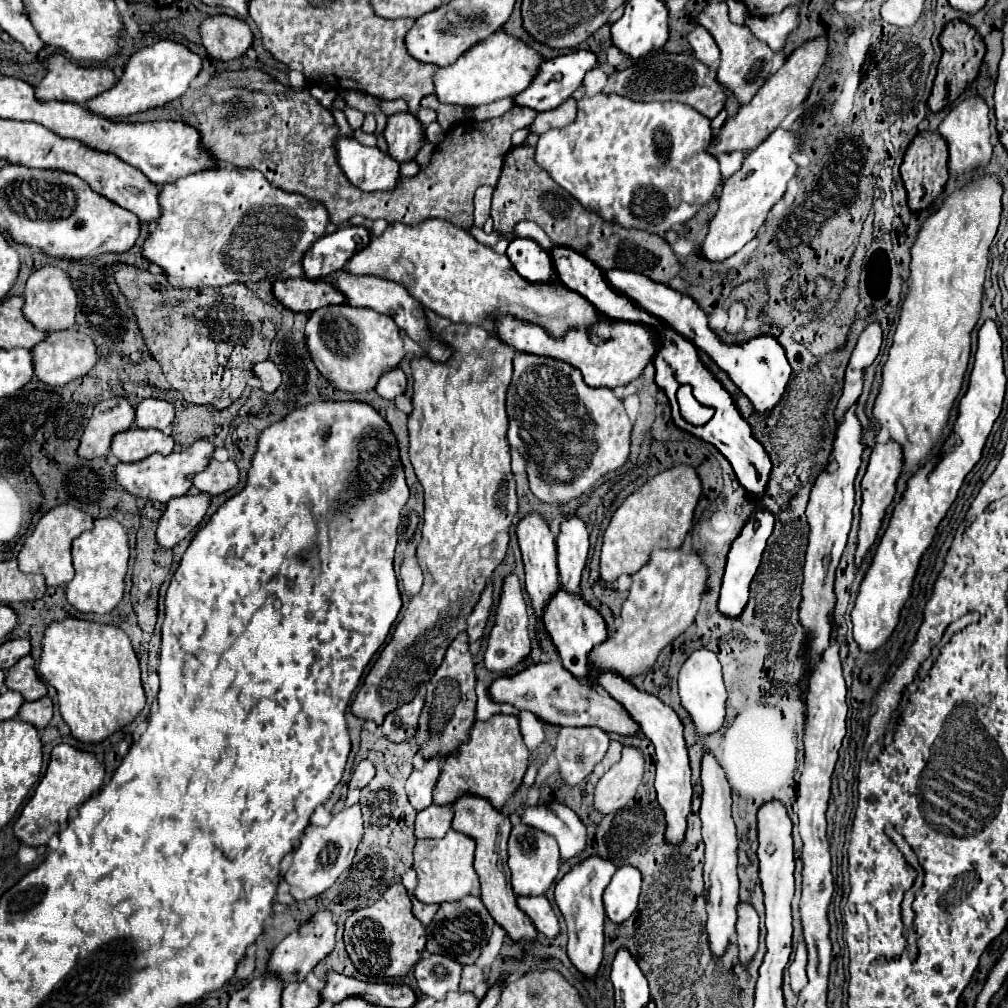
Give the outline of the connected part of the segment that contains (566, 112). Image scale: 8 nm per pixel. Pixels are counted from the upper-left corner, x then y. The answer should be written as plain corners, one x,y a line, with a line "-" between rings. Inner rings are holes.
568,99
558,109
538,113
538,117
532,123
532,133
540,135
546,133
548,129
562,129
564,125
570,125
572,121
576,121
576,113
578,113
576,105
578,105
576,99

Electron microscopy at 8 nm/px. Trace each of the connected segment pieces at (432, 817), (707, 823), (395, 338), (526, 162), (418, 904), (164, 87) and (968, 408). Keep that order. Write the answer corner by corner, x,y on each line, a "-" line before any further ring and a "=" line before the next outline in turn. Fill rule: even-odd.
430,805
422,809
416,817
416,837
418,839
440,839
448,833
454,811
448,805
=
704,755
702,759
702,837
706,843
706,861
704,861
704,891
706,891
706,911
708,911
708,943
714,959
720,959
730,941
736,937
736,909
740,905
738,899
738,875
736,875
736,825
730,817
732,795
730,785
726,781
724,769
712,755
=
330,305
316,309
306,323
306,345
318,371
338,389
362,393
376,387
382,373
398,367
404,357
402,337
392,317
374,309
=
528,145
512,147
504,159
502,175
492,197
492,219
494,229
502,231
508,239
514,237
514,225
518,221
534,221
548,233
554,245
564,245
582,253
604,271
628,269
660,283
668,283
682,271
682,263
666,239
638,229
624,229
616,223
604,221
592,211
586,211
568,191
556,185
540,165
536,165
534,147
=
412,897
412,903
414,903
414,907
412,907
414,915
416,915
424,925
428,925
430,919
436,915
438,905
424,905
422,901
416,901
416,897
=
160,39
154,45
138,49
128,65
116,87
100,93
96,99
88,103
88,109
96,115
114,119
114,117
126,117
138,111
146,111
152,107
160,107
172,99
182,97
190,83
198,77
202,71
202,57
194,51
190,51
186,45
172,41
172,39
=
986,321
978,331
978,349
974,355
974,367
970,373
968,391
960,399
958,419
952,435
944,443
944,457
934,469
922,467
910,481
902,501
896,505
886,533
880,537
880,545
872,559
872,565
860,585
856,605
852,609
854,641
864,653
874,653
888,643
894,633
900,613
910,599
912,583
918,573
922,555
936,537
940,521
946,517
950,505
956,501
958,491
966,475
982,457
982,449
992,431
994,421
1000,415
1006,393
1006,375
1002,359
1002,337
994,321

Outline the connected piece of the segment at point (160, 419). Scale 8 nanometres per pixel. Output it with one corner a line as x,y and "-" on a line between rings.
144,399
136,407
136,425
140,429
166,429
174,421
174,405
162,399

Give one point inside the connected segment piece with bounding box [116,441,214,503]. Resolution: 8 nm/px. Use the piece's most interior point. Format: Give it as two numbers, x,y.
158,478

